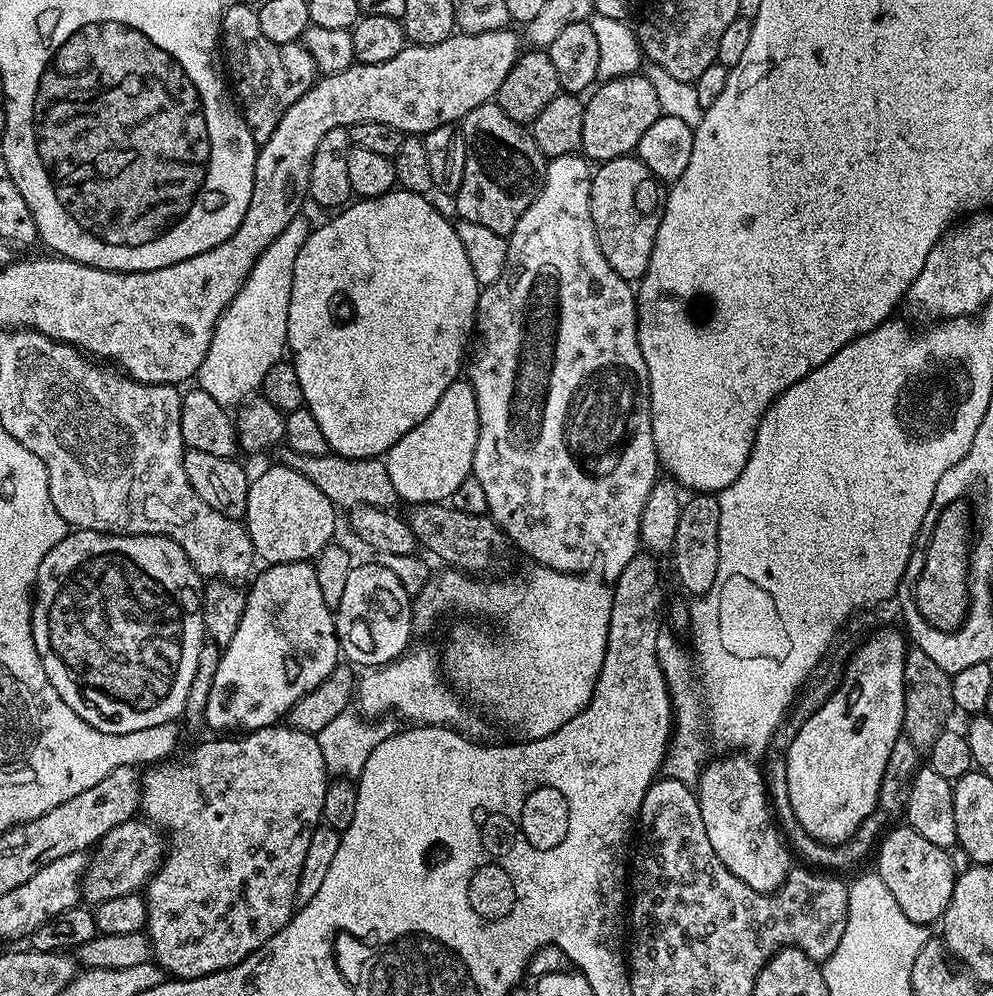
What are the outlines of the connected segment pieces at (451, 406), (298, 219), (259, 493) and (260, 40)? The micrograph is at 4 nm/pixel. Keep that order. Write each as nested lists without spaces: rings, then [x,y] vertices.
[[[466,378],[457,380],[448,387],[446,394],[438,398],[438,406],[430,410],[430,414],[414,430],[410,430],[383,457],[386,470],[390,474],[390,482],[394,482],[394,490],[401,501],[408,500],[409,505],[439,504],[451,501],[454,490],[462,486],[472,476],[474,450],[478,446],[478,402],[474,398],[472,383]]]
[[[303,215],[296,216],[294,222],[270,242],[230,306],[218,318],[206,358],[202,358],[198,387],[224,408],[235,409],[245,398],[259,393],[270,366],[285,359],[294,258],[298,258],[298,250],[302,250],[310,231],[310,224],[304,219]]]
[[[273,464],[273,468],[266,469],[248,486],[243,523],[252,540],[252,549],[268,566],[293,564],[299,560],[315,561],[320,551],[333,543],[338,509],[314,482],[310,482],[310,478],[302,478],[298,470],[287,468],[285,464]]]
[[[229,3],[220,19],[222,56],[226,61],[226,76],[231,91],[238,101],[246,126],[257,145],[264,144],[274,134],[274,126],[282,114],[318,79],[314,58],[304,49],[303,43],[279,44],[270,42],[258,26],[258,14],[253,5]]]

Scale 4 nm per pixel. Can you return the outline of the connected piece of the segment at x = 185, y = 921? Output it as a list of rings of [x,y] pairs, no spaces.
[[[273,726],[270,728],[260,728],[256,732],[240,734],[235,738],[212,739],[216,740],[208,740],[205,744],[198,745],[197,748],[185,758],[185,760],[176,760],[173,764],[168,764],[169,762],[153,763],[151,767],[149,767],[152,769],[150,769],[149,772],[145,771],[142,776],[140,808],[142,809],[143,815],[147,817],[147,819],[151,821],[157,829],[163,830],[170,837],[170,847],[167,849],[160,868],[156,871],[156,875],[148,881],[146,889],[146,899],[148,905],[148,922],[146,931],[148,933],[148,941],[152,943],[152,955],[155,963],[158,964],[169,977],[177,980],[193,980],[194,978],[202,978],[206,974],[214,974],[215,972],[226,970],[227,968],[233,968],[235,964],[240,964],[250,954],[257,952],[266,941],[270,938],[274,938],[274,934],[278,934],[278,930],[282,930],[292,921],[293,915],[298,908],[296,895],[298,894],[298,878],[302,878],[302,862],[306,862],[306,850],[310,846],[310,838],[314,834],[314,830],[321,827],[322,817],[324,814],[324,803],[326,802],[326,790],[328,789],[330,783],[330,773],[328,771],[328,767],[326,766],[326,762],[322,758],[322,746],[318,746],[318,742],[316,741],[313,733],[303,732],[302,730],[298,730],[297,728],[291,726]]]

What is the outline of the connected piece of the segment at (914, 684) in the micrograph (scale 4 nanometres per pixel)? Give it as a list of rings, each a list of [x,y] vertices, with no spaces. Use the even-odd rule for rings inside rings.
[[[911,647],[904,660],[904,727],[903,733],[919,755],[927,755],[938,740],[938,734],[947,729],[948,720],[955,713],[951,675],[935,665],[921,648]]]

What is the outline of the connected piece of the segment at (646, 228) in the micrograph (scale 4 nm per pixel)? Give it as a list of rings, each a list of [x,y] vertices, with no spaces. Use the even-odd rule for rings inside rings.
[[[635,155],[619,156],[613,160],[603,161],[592,173],[590,186],[590,218],[594,222],[594,234],[606,262],[623,280],[639,282],[650,266],[650,254],[654,250],[654,238],[658,238],[658,226],[662,222],[665,185]]]

